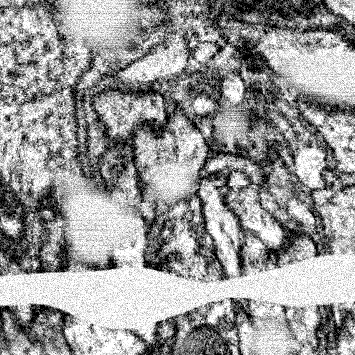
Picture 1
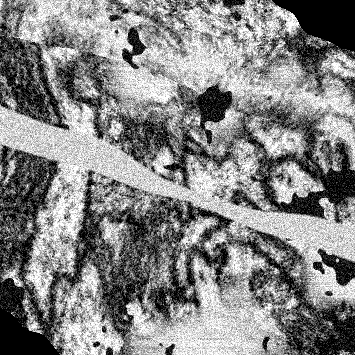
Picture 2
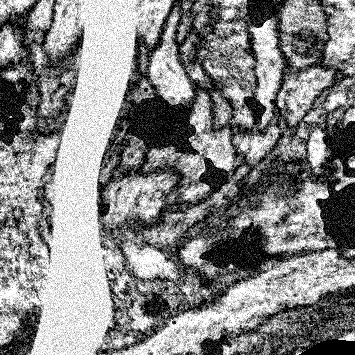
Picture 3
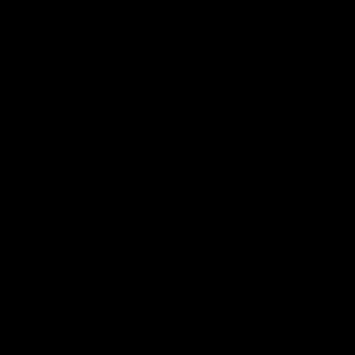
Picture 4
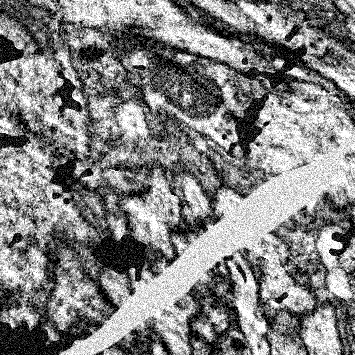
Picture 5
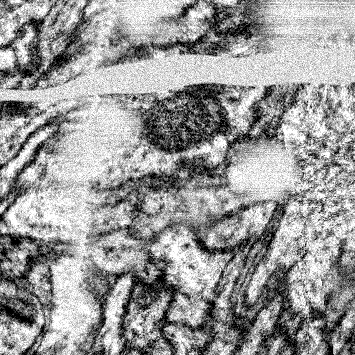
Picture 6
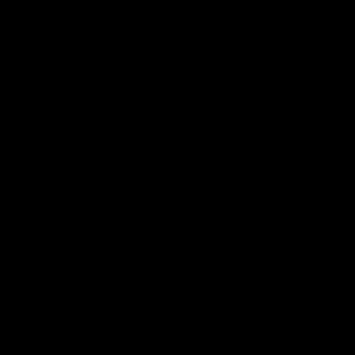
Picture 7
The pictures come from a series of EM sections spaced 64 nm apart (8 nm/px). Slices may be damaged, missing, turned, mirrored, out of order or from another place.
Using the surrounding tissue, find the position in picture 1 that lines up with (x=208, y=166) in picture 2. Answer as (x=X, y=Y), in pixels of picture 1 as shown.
(x=175, y=146)

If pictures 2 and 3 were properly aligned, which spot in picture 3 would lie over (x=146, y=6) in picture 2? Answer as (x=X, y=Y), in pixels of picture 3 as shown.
(x=35, y=251)

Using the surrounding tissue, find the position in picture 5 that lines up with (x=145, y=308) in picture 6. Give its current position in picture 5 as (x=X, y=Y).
(x=221, y=297)

